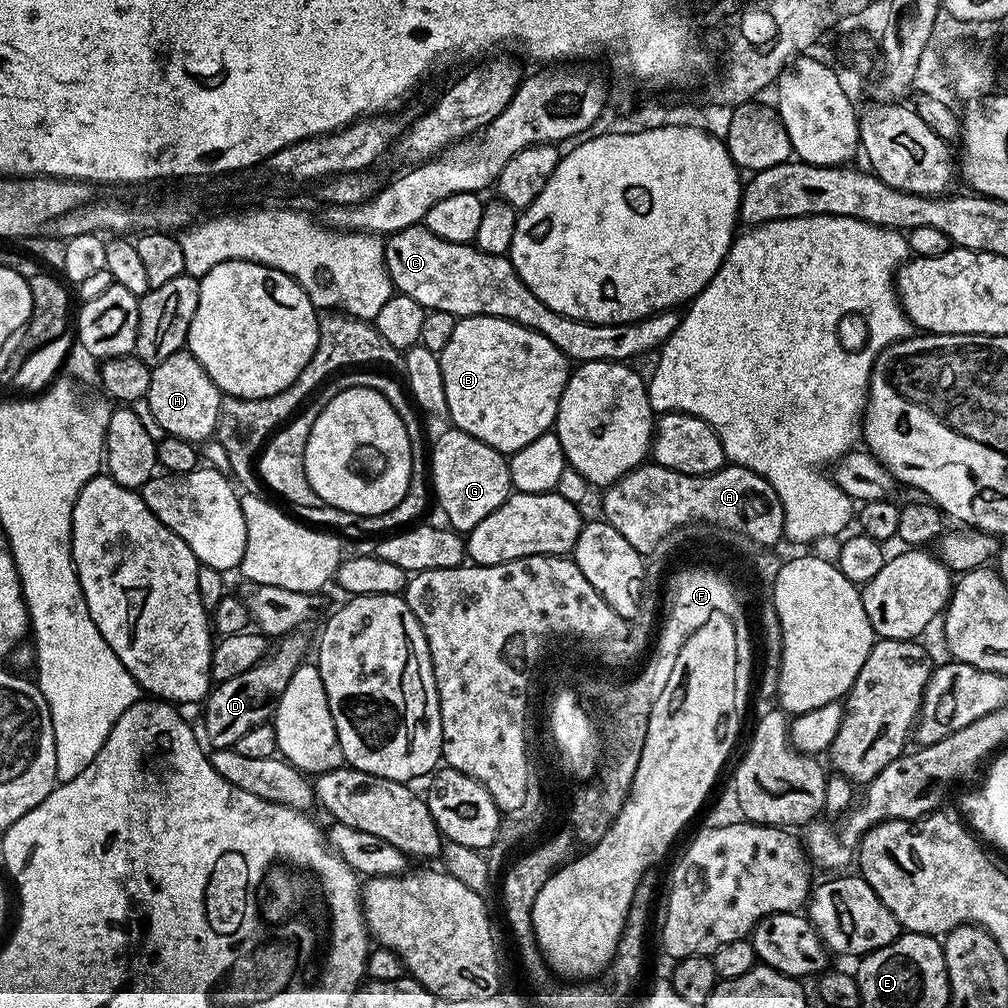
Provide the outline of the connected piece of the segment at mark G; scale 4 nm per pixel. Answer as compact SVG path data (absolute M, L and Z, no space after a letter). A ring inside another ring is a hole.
M448 426L430 448L430 484L434 489L434 500L446 510L449 525L456 532L467 534L472 531L486 514L498 510L513 491L509 461L505 453L486 446L478 438L466 434L460 428Z

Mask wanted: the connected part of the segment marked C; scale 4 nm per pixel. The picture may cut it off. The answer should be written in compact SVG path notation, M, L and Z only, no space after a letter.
M420 224L391 233L385 239L384 265L392 279L393 289L401 296L414 298L414 302L418 302L425 310L433 312L446 310L457 318L461 316L497 316L498 318L515 320L516 323L550 338L550 342L554 342L554 346L558 346L558 350L562 350L562 354L568 357L569 361L582 364L602 362L603 360L632 362L635 356L644 356L647 352L652 351L655 353L663 348L665 342L670 338L670 334L674 334L674 330L680 325L682 319L681 313L676 310L658 312L654 316L647 316L644 320L635 320L629 324L591 324L585 320L575 320L569 316L563 316L550 310L550 306L543 304L527 288L507 255L491 256L472 244L446 242Z

